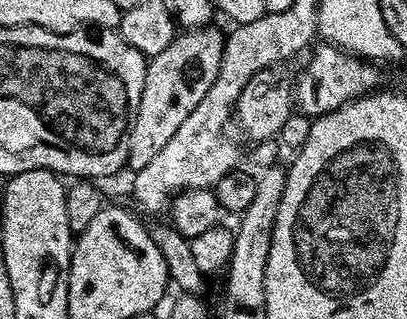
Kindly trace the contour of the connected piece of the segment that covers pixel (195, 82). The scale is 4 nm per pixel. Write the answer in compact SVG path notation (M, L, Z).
M211 23L200 29L179 32L172 43L168 43L168 47L160 51L160 55L147 60L144 91L140 91L140 107L136 107L130 123L126 163L131 170L148 167L148 163L156 159L156 154L167 145L172 135L176 135L176 130L184 124L184 119L188 119L188 115L196 111L200 99L208 95L208 87L216 83L227 38L227 34L221 33L216 25Z

